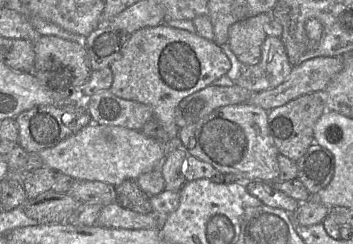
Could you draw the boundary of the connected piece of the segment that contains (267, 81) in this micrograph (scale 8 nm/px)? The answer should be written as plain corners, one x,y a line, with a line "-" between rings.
267,36
262,45
260,62
244,67
235,83
254,93
273,89
288,78
292,67
280,37

